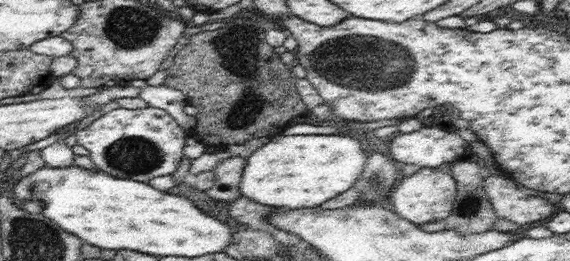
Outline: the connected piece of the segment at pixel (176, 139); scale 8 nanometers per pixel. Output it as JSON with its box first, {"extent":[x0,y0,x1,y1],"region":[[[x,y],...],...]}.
{"extent":[73,106,190,183],"region":[[[151,106],[134,110],[118,107],[73,133],[77,144],[90,151],[90,158],[99,170],[110,176],[145,183],[155,176],[176,172],[178,164],[185,158],[183,149],[190,135],[171,114]]]}

